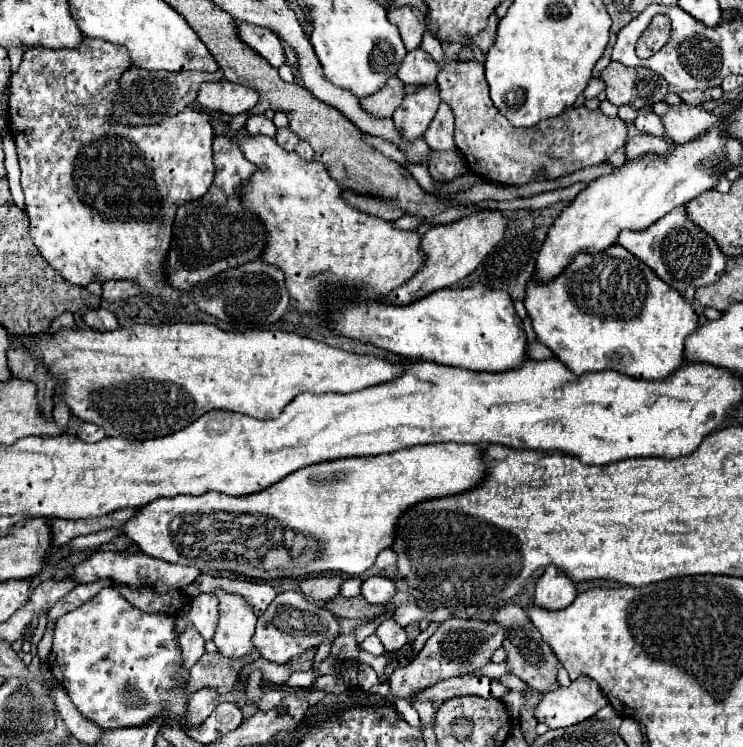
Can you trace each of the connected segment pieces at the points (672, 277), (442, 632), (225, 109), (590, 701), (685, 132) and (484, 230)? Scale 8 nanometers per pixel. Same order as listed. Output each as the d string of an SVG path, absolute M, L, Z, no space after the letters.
M679 206L677 210L671 210L661 222L655 222L647 230L631 232L623 230L617 240L623 248L627 248L631 254L635 254L639 260L643 260L661 280L665 280L671 288L685 294L689 286L701 288L717 282L725 270L725 254L709 238L709 234L703 234L703 230L697 230L693 222L689 222L685 214L685 206Z
M449 618L439 624L437 632L427 640L425 648L405 666L397 668L391 674L389 682L389 696L383 698L379 704L369 704L369 706L385 706L385 704L395 704L395 700L409 700L413 694L419 694L421 690L453 678L453 676L471 676L475 668L481 668L491 662L491 654L501 648L505 638L505 630L497 624L481 622L481 620L463 620L463 618Z
M229 80L217 82L203 82L199 88L197 102L209 112L223 112L223 114L241 114L251 110L257 104L259 96L255 90L245 88L241 84L231 84Z
M581 676L567 688L547 692L537 704L533 716L549 728L565 728L591 718L607 704L609 702L597 682Z
M681 104L681 106L669 106L667 114L661 116L661 122L667 136L673 142L683 144L701 136L711 126L719 124L719 116L705 112L701 106Z
M481 210L457 222L433 226L421 240L421 248L427 254L425 266L411 280L407 280L403 286L393 290L385 298L389 298L389 302L393 304L411 304L439 288L455 286L459 280L467 278L481 264L481 260L491 252L491 248L503 238L505 228L507 218L499 210Z

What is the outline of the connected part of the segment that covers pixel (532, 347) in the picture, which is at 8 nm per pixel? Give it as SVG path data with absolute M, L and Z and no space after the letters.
M535 340L535 342L529 342L529 358L531 360L547 360L547 358L553 358L553 352L547 350L545 344Z

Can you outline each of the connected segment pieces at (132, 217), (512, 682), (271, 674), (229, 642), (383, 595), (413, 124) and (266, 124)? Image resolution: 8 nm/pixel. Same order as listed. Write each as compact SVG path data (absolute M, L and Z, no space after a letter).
M83 34L83 42L81 46L77 46L75 50L45 50L43 46L35 46L33 50L25 50L23 54L23 60L19 64L19 68L13 72L11 76L11 82L9 82L9 90L11 90L11 98L9 98L9 112L7 112L7 126L9 126L9 132L15 140L15 146L17 146L17 154L19 154L19 166L21 166L21 186L23 186L23 194L25 194L25 204L27 204L27 216L31 218L31 238L35 242L35 246L41 250L43 258L65 278L69 280L71 284L77 284L77 286L87 286L89 282L93 282L93 276L97 276L97 282L107 282L107 280L133 280L135 284L143 286L143 292L145 294L153 294L153 296L161 296L163 300L177 300L177 294L179 290L175 290L173 286L169 286L165 280L165 274L161 270L165 258L167 258L167 252L169 252L169 244L171 244L171 228L173 228L173 220L175 220L175 212L177 208L191 200L191 198L201 198L205 194L205 190L209 190L211 182L213 182L213 176L215 176L215 168L213 168L213 152L211 152L211 142L213 142L213 128L209 126L209 114L199 110L199 108L185 108L181 114L175 114L175 116L169 116L157 124L145 124L145 126L121 126L121 124L115 124L115 122L109 122L109 114L113 114L113 98L117 96L119 92L119 80L121 76L125 74L125 70L129 70L129 50L125 50L125 46L117 46L117 44L111 44L111 42L101 42L101 38L85 38Z
M513 674L504 675L497 679L501 684L505 684L507 688L511 688L511 690L517 690L517 692L523 692L523 694L525 694L525 692L529 692L527 684Z
M260 657L255 662L244 666L240 674L250 674L255 670L260 670L264 679L277 684L287 681L293 673L293 670L287 664L278 665Z
M217 590L219 600L219 624L215 630L215 644L221 654L227 658L241 658L255 650L251 636L255 630L257 616L251 606L239 594L229 594L225 590Z
M369 576L361 586L361 596L371 604L385 604L395 592L395 582L387 576Z
M437 82L429 86L417 86L415 94L407 94L405 102L395 110L393 120L397 130L403 132L405 140L415 140L423 136L429 122L433 120L433 114L437 112L441 98L437 90Z
M259 114L259 116L249 116L247 122L245 122L245 128L247 128L247 132L253 134L253 136L265 134L265 136L271 136L271 138L273 138L275 132L277 132L275 124L273 124L269 118L265 118L263 114Z

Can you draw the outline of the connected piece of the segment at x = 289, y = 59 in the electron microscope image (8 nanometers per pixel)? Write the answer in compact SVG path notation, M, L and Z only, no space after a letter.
M283 42L283 50L285 50L285 62L287 62L287 64L293 68L293 76L295 76L295 82L303 86L303 82L301 82L301 74L299 74L299 58L297 58L295 50L293 50L293 48L291 48L287 42Z

